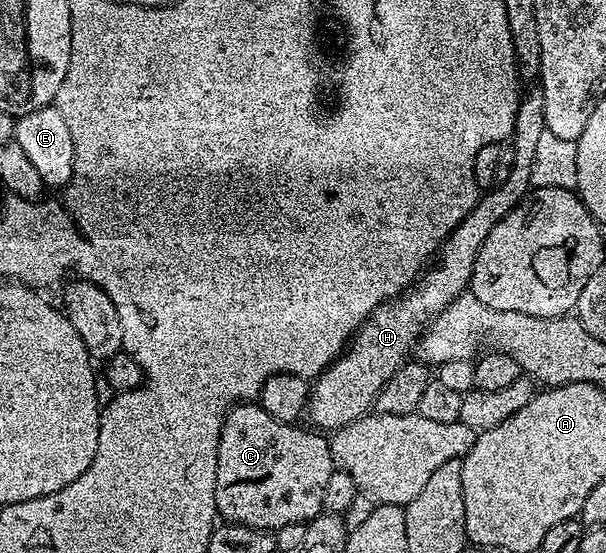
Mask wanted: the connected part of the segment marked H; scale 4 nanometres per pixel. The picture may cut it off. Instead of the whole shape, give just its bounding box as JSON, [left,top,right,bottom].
[304,88,546,431]

